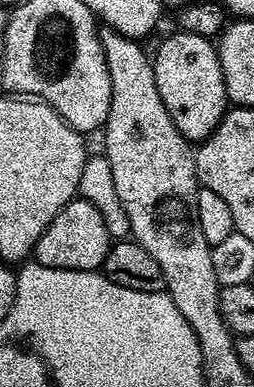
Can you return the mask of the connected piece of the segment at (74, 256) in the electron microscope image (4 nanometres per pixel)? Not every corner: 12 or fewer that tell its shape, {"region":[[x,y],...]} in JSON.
{"region":[[75,196],[32,258],[97,271],[111,245],[100,208]]}

